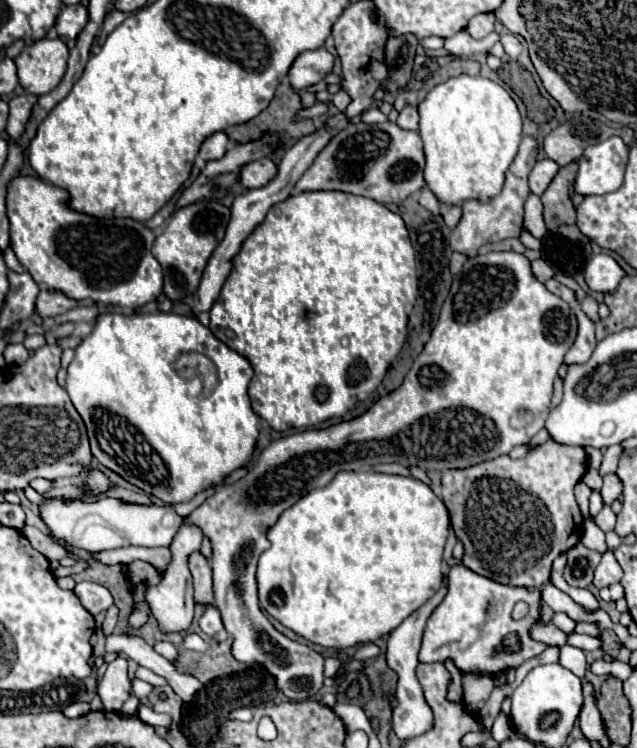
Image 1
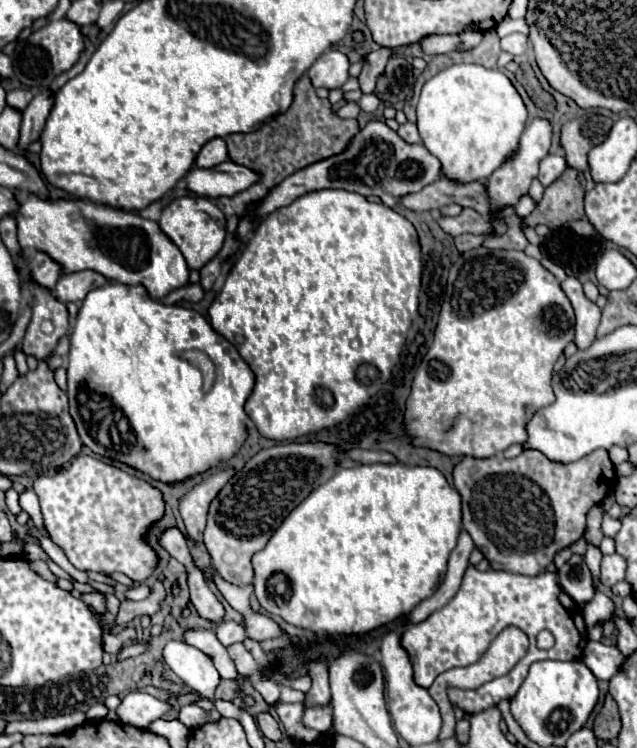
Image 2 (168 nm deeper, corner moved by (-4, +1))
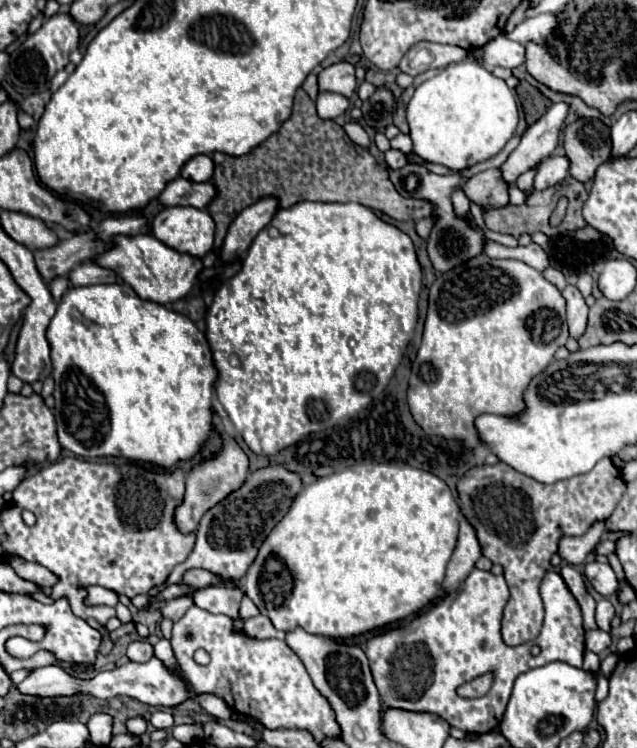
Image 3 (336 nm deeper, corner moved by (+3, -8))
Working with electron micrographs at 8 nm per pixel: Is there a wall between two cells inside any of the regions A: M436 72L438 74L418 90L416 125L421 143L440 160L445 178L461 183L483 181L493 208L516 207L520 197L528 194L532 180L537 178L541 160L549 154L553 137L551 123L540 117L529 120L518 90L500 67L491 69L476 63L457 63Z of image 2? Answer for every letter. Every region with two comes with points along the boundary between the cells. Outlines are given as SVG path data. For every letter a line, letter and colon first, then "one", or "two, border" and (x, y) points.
A: two, border (528, 119), (519, 136), (515, 151), (483, 181)

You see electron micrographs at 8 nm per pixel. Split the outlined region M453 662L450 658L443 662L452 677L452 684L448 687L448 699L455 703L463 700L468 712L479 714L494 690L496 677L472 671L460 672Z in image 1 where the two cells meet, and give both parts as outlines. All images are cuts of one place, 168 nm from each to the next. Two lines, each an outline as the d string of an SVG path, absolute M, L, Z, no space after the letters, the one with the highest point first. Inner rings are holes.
M447 658L443 664L452 677L452 684L450 684L451 686L448 687L448 699L458 703L458 701L463 700L464 689L462 687L462 673L458 670L458 668L456 668L453 662L454 661L452 659L450 660L450 658Z
M472 671L461 672L464 707L471 714L479 714L495 687L495 676Z

